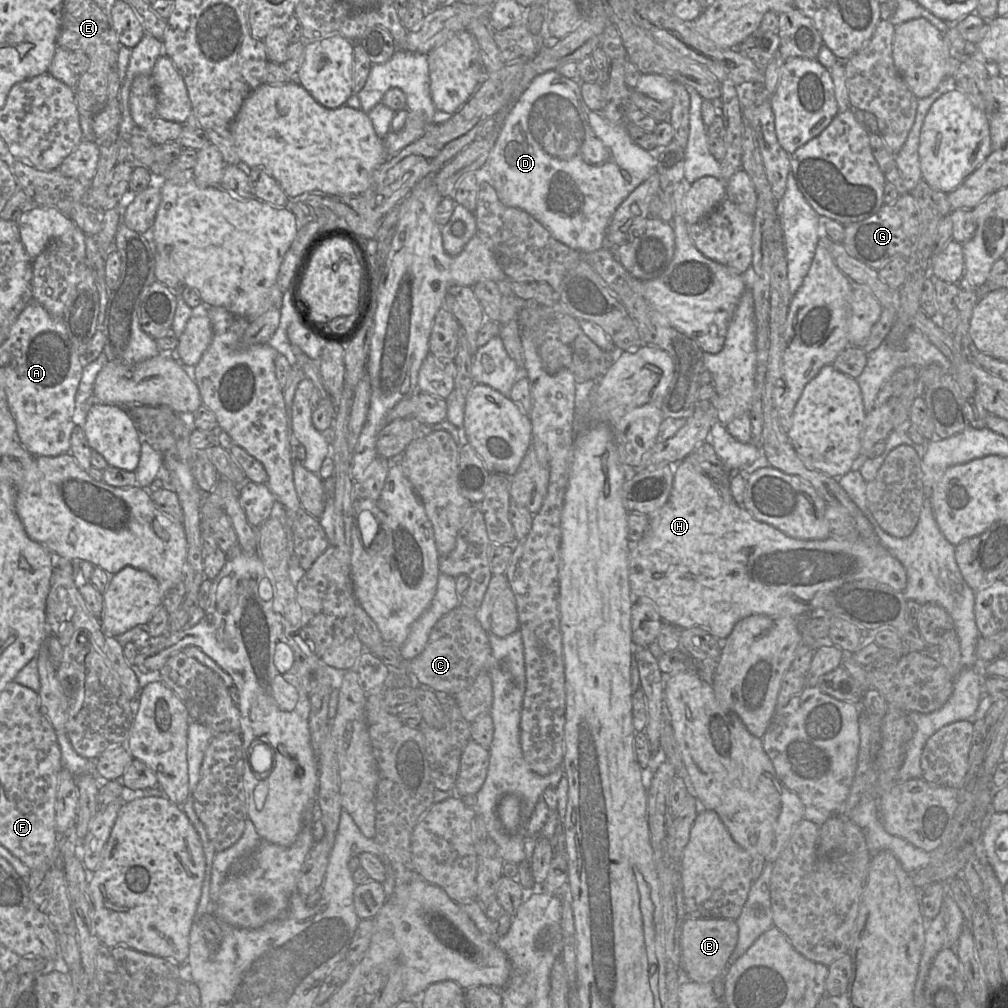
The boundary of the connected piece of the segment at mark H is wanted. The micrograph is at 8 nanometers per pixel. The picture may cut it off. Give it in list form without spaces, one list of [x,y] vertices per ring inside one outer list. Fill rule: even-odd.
[[[688,460],[674,465],[673,486],[667,502],[651,516],[649,526],[643,537],[636,543],[630,543],[629,550],[629,584],[634,600],[646,600],[653,604],[661,619],[679,629],[699,628],[706,630],[720,641],[724,641],[734,626],[742,619],[756,614],[774,618],[802,617],[818,614],[823,610],[825,598],[845,583],[863,579],[873,579],[886,584],[892,589],[903,591],[907,584],[905,568],[900,561],[881,543],[866,544],[862,539],[845,540],[828,537],[824,540],[800,540],[789,537],[778,529],[756,520],[742,505],[725,502],[711,484],[709,477],[697,470]]]

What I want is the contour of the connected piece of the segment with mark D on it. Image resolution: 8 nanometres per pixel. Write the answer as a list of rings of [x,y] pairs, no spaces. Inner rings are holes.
[[[549,70],[534,77],[505,118],[500,135],[484,167],[493,180],[493,187],[499,200],[505,206],[524,210],[541,223],[557,241],[574,250],[590,253],[607,246],[607,228],[616,209],[656,169],[656,160],[652,152],[641,148],[631,139],[626,128],[626,120],[623,123],[611,123],[599,112],[591,110],[586,105],[581,95],[580,82],[582,81],[576,81],[561,75],[557,70]]]

